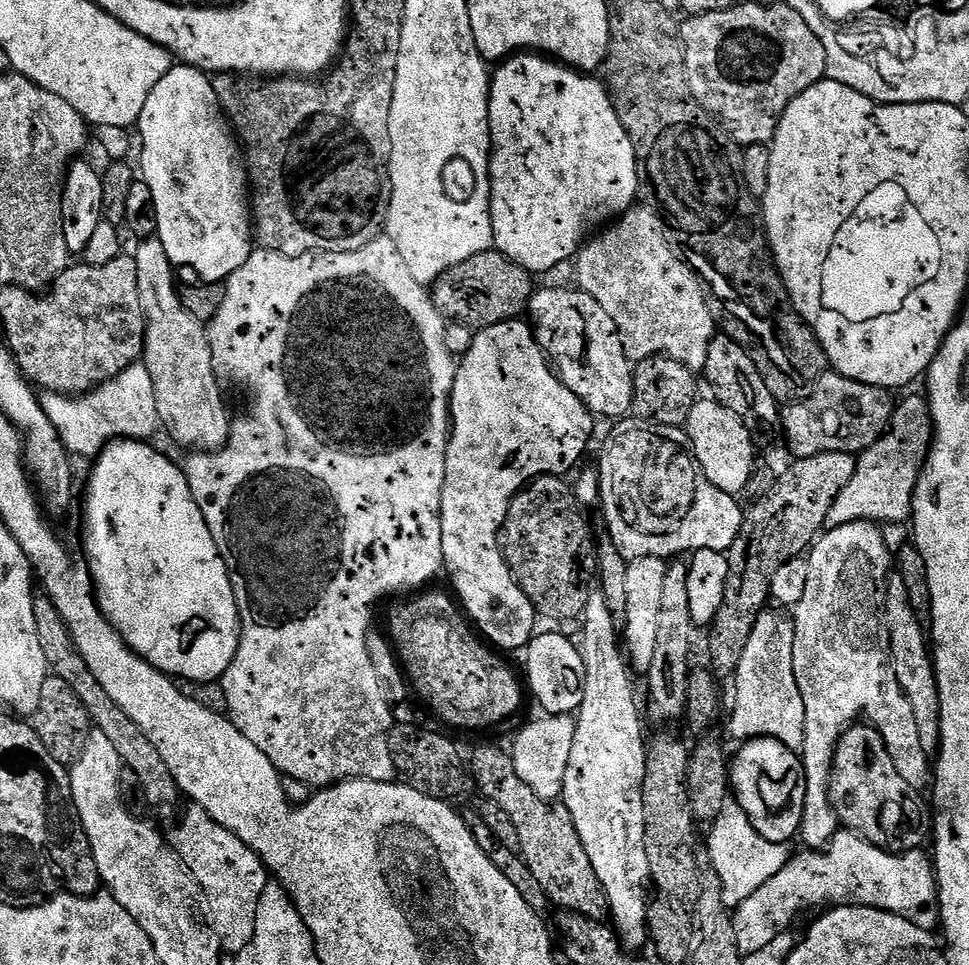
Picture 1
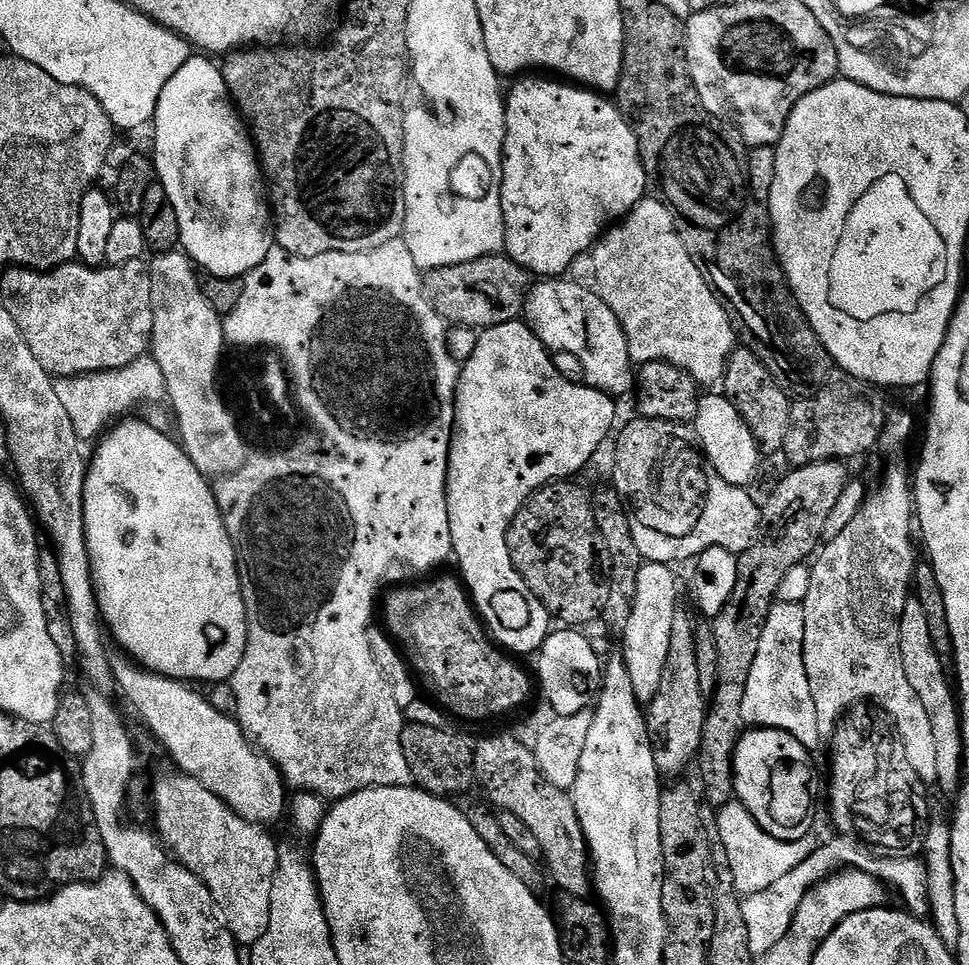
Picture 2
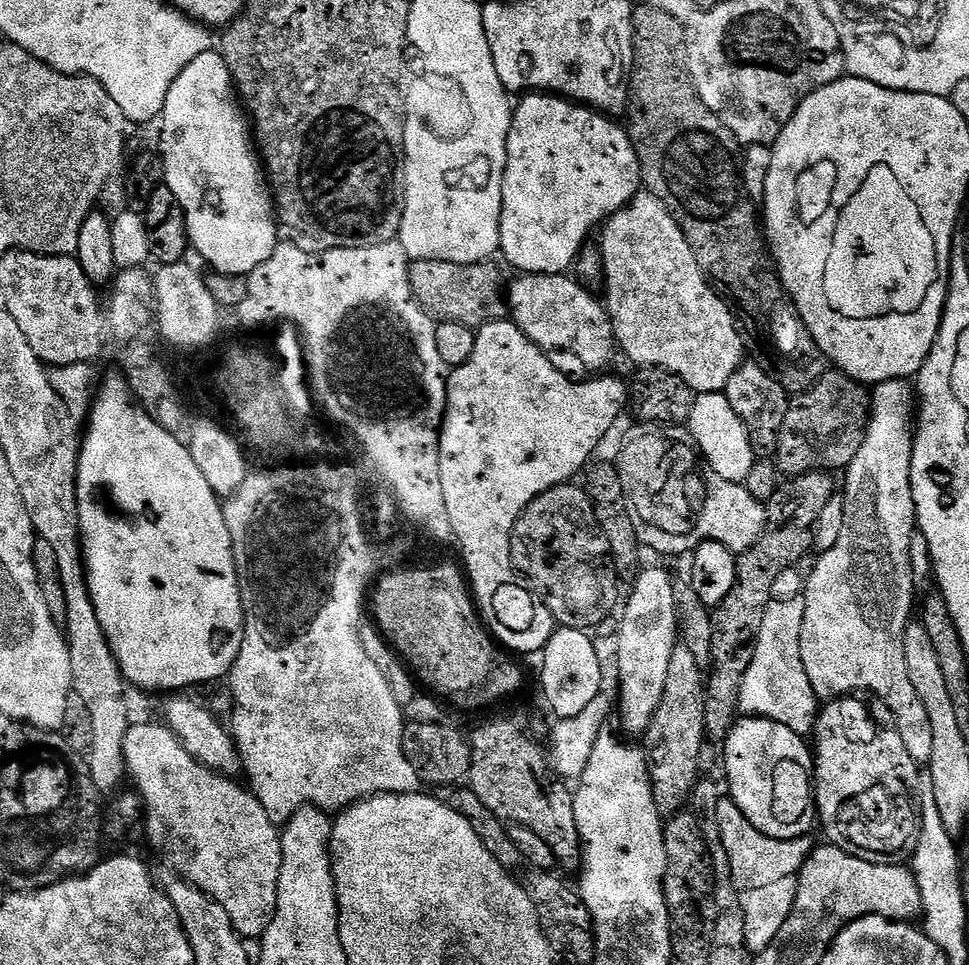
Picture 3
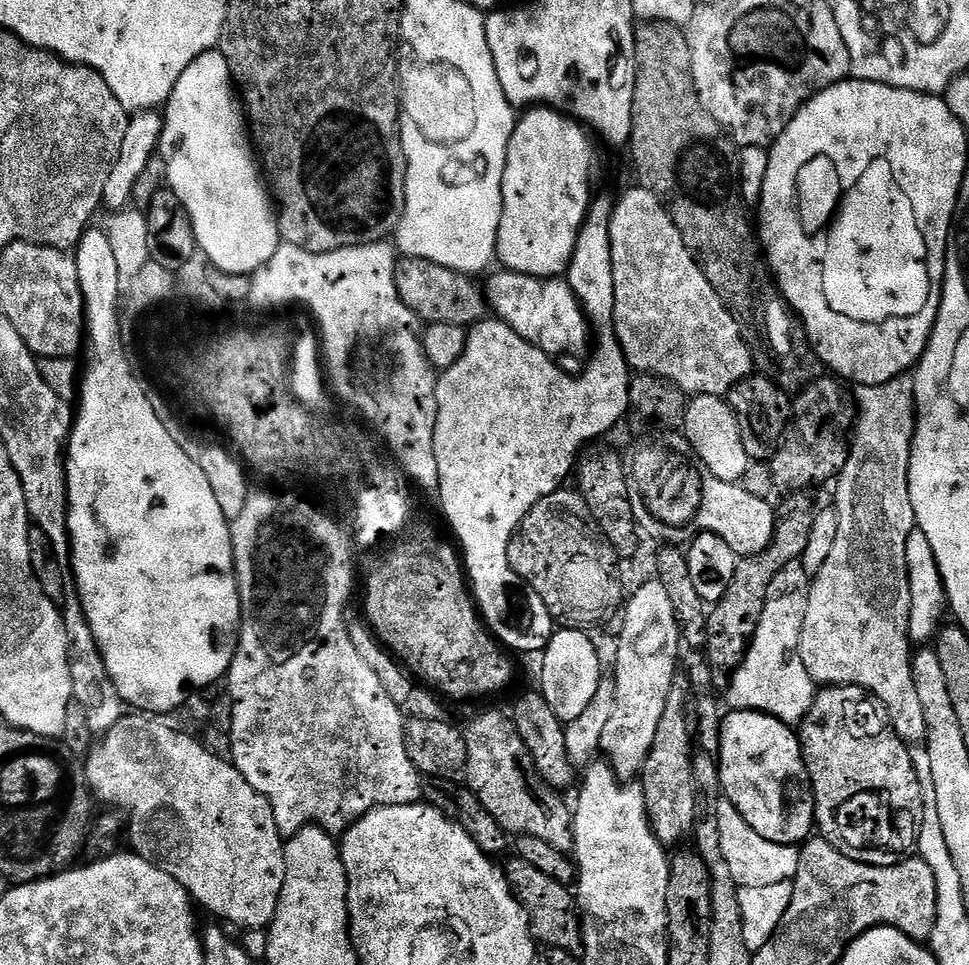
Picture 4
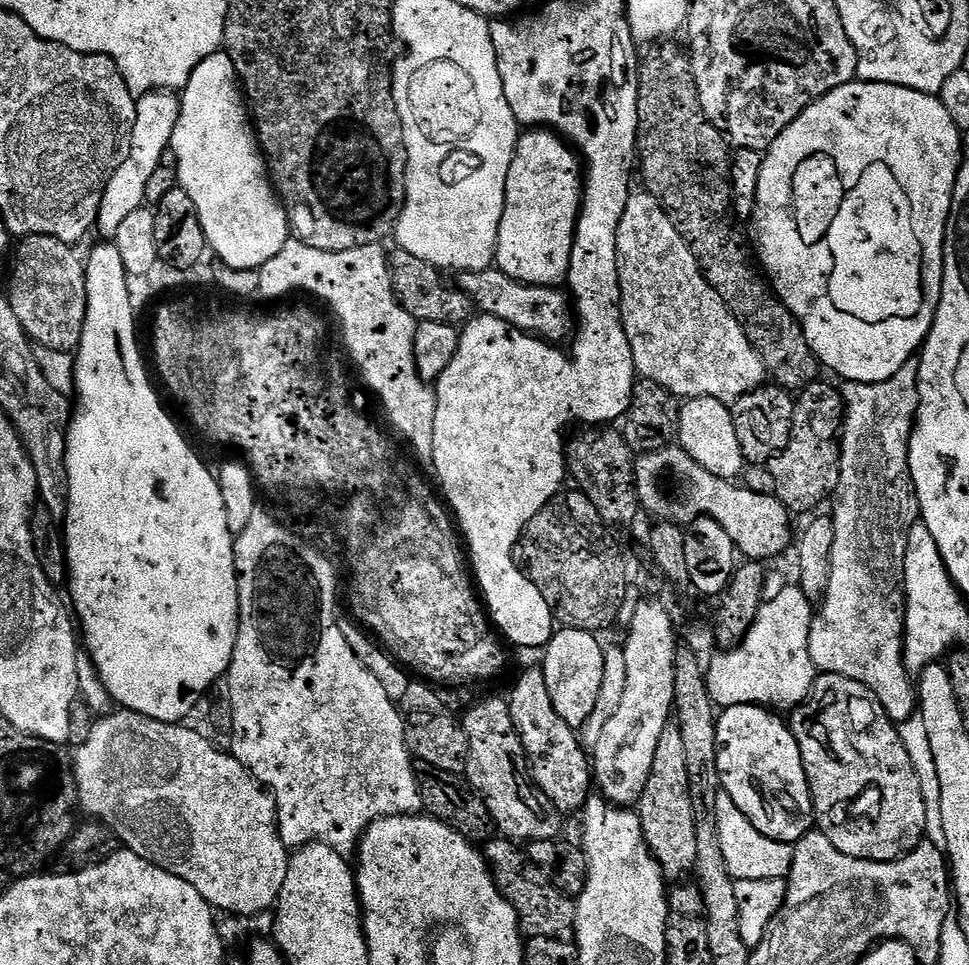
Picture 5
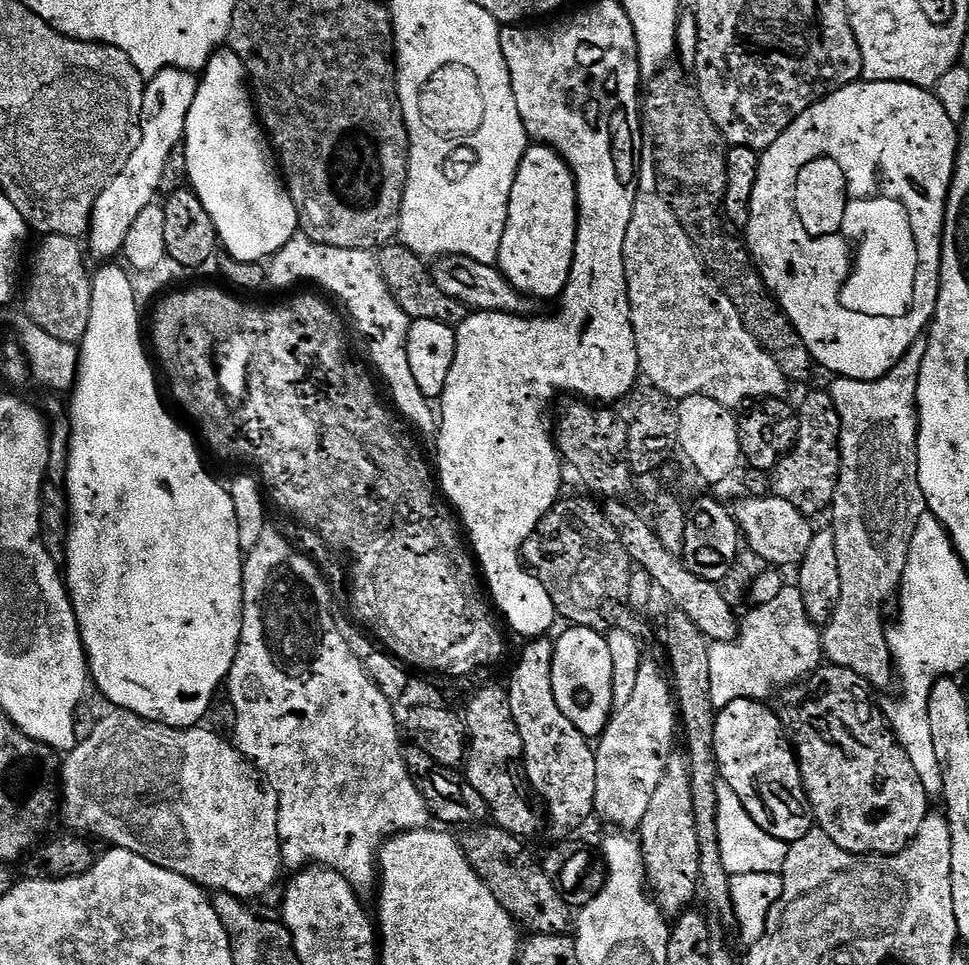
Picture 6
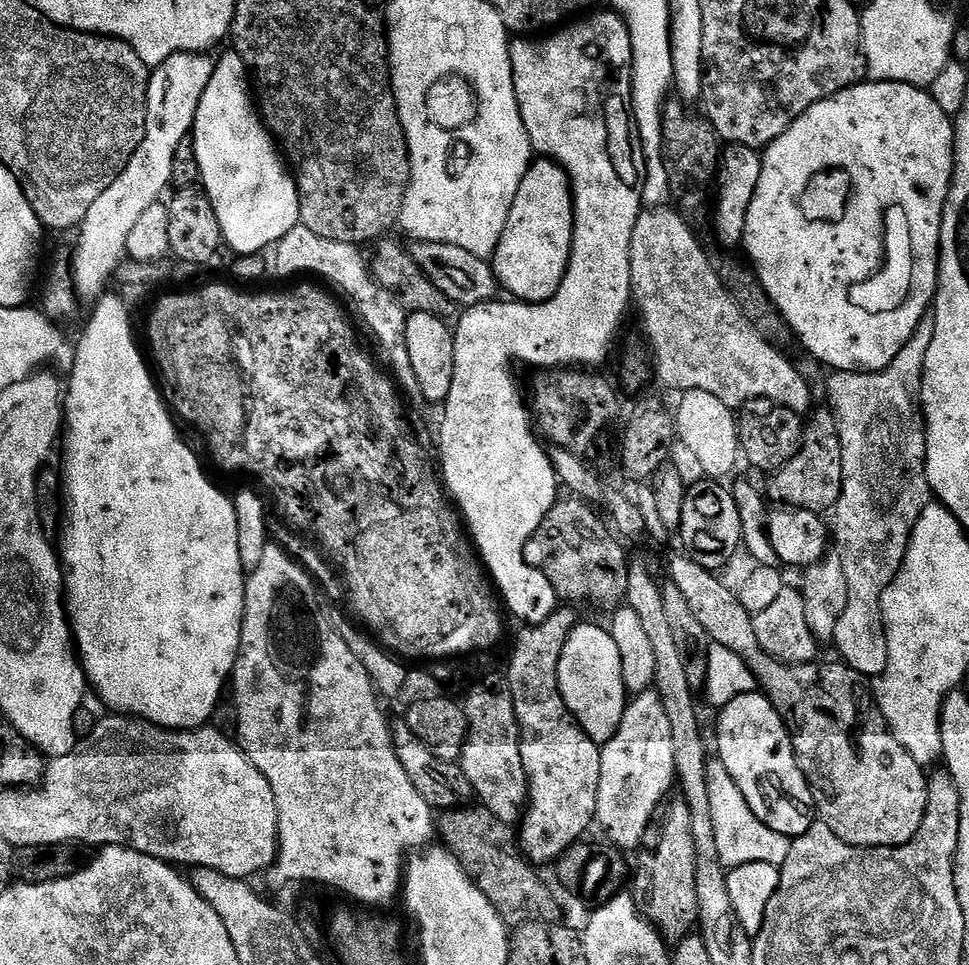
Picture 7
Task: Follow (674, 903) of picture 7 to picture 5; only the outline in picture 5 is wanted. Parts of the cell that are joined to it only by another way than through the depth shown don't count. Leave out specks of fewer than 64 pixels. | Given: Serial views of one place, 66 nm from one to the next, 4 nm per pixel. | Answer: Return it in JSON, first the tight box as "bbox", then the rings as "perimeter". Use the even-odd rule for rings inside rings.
{"bbox":[638,722,697,882],"perimeter":[[[670,722],[663,730],[661,741],[658,742],[650,778],[638,801],[638,815],[643,826],[644,840],[663,870],[665,879],[678,882],[689,877],[697,862],[697,835],[694,832],[696,819],[690,799],[686,750],[679,725],[674,722]]]}

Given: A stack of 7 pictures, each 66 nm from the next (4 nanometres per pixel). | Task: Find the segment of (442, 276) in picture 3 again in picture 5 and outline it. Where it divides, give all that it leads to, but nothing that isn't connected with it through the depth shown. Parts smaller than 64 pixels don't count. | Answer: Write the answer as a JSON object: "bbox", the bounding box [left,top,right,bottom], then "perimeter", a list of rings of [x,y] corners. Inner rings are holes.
{"bbox":[388,246,474,326],"perimeter":[[[399,246],[391,249],[388,268],[392,272],[392,289],[400,305],[419,323],[438,322],[455,326],[463,326],[472,319],[474,305],[472,299],[455,283],[447,284],[443,280],[441,269],[430,262],[422,262],[422,258],[414,258],[414,254],[406,254]]]}

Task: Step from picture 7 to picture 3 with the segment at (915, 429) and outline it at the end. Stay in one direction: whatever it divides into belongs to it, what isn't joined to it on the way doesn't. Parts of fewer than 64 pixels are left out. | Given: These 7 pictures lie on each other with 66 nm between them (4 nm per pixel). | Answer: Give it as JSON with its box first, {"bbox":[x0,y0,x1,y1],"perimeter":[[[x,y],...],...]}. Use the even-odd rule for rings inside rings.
{"bbox":[802,380,934,764],"perimeter":[[[887,380],[875,385],[871,389],[872,406],[868,417],[868,432],[864,435],[862,450],[858,450],[856,457],[850,461],[844,476],[844,525],[842,534],[838,534],[838,542],[830,550],[819,553],[816,565],[812,568],[812,573],[807,573],[806,583],[803,585],[804,605],[806,614],[802,622],[802,666],[806,666],[806,678],[810,678],[810,686],[814,694],[824,702],[837,696],[849,694],[869,694],[873,692],[877,701],[887,704],[891,710],[896,728],[902,734],[902,742],[905,743],[906,750],[910,756],[919,764],[929,763],[933,756],[934,734],[931,733],[930,718],[927,717],[926,706],[918,698],[918,693],[910,683],[910,673],[906,671],[906,650],[904,649],[904,635],[908,629],[912,616],[912,603],[916,600],[916,587],[918,581],[912,574],[912,563],[910,562],[910,542],[912,535],[917,532],[916,507],[914,506],[914,494],[912,493],[912,442],[914,439],[914,405],[917,403],[918,396],[914,391],[913,385],[908,380]]]}

